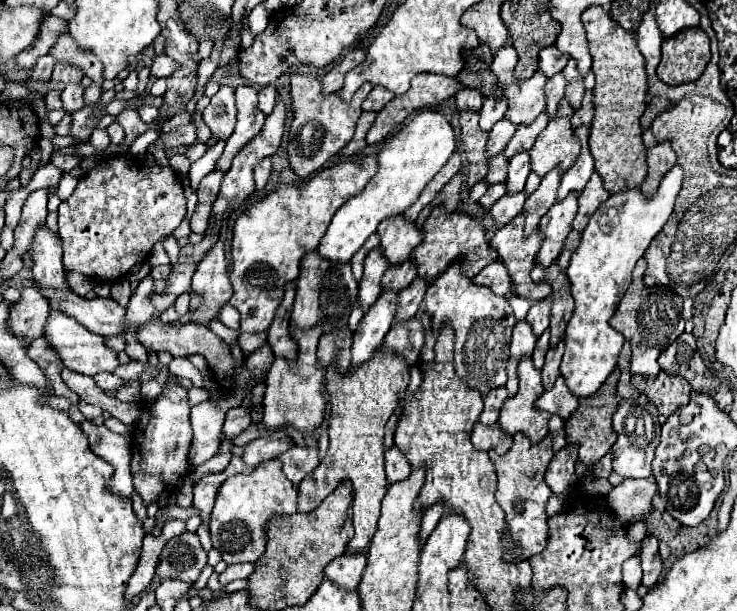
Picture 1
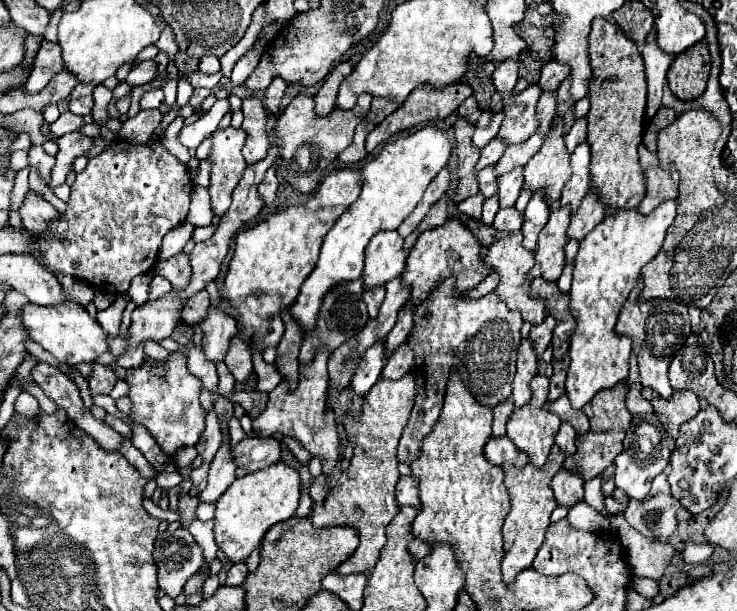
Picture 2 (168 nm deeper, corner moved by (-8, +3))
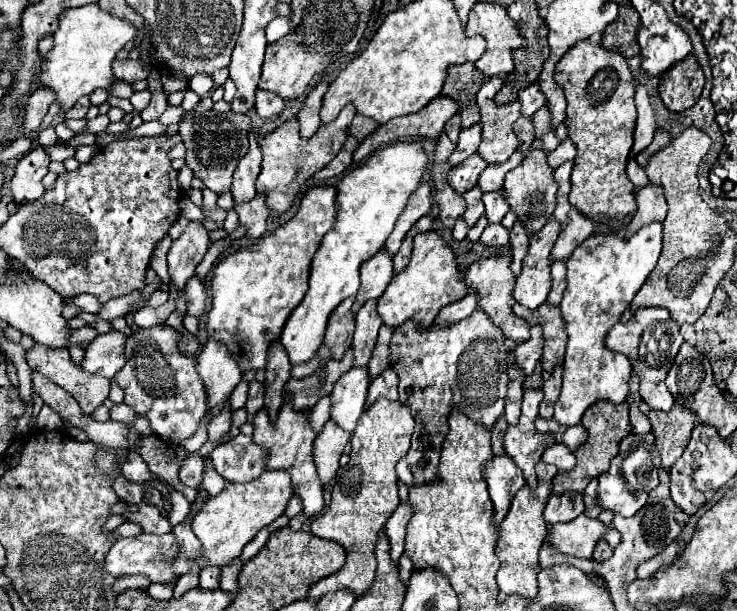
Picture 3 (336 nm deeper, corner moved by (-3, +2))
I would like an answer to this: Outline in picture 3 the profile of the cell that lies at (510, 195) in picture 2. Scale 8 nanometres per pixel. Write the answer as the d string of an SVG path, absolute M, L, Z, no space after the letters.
M503 190L483 194L483 204L485 204L485 218L489 220L489 224L499 224L503 216L509 212L509 204L503 198Z

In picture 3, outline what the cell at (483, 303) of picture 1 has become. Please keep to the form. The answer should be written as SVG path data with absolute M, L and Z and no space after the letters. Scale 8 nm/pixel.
M475 310L469 318L449 326L449 328L417 328L411 320L397 326L389 344L389 366L399 376L399 402L407 404L415 418L415 432L411 438L411 448L403 460L397 464L399 480L411 486L423 486L439 478L439 458L441 446L449 432L447 418L453 408L463 412L469 420L485 426L487 430L503 416L503 400L507 392L507 348L503 332L491 322L485 312Z

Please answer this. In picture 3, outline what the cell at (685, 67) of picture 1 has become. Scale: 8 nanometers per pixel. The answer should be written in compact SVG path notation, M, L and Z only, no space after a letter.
M689 54L681 64L675 64L661 76L659 96L669 112L683 112L691 108L703 90L703 70L699 68L693 54Z

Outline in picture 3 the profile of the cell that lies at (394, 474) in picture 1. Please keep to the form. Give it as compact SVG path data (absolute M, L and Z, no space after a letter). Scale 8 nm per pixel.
M401 504L385 526L385 532L389 536L389 544L391 544L391 560L395 564L399 564L399 558L405 548L405 528L407 528L411 514L413 514L411 504Z

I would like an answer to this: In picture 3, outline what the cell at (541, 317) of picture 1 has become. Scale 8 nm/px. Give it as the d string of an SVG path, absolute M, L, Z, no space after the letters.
M531 326L531 336L529 340L521 342L515 352L513 352L513 362L517 364L517 368L529 376L535 368L535 364L541 358L541 348L543 348L543 336L541 336L541 328L539 326Z

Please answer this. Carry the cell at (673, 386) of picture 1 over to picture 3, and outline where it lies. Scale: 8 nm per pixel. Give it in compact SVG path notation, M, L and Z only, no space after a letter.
M641 402L639 410L649 418L653 426L661 466L665 470L671 470L671 466L681 458L685 442L689 440L691 430L695 428L695 414L685 408L679 408L677 404L669 412L657 412L647 408L645 402Z

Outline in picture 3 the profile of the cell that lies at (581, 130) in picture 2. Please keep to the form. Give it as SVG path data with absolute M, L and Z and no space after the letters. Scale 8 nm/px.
M567 138L563 144L559 144L551 154L547 154L547 164L549 168L559 168L563 162L567 160L573 160L575 158L575 148L573 148L573 142Z

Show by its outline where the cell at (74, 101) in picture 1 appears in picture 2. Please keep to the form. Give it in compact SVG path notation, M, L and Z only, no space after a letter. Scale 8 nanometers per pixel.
M80 97L80 99L72 99L68 103L68 109L74 115L90 115L92 111L92 97Z

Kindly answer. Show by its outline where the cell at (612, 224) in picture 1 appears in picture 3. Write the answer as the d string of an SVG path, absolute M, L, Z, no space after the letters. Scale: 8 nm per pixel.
M647 224L629 240L613 234L593 234L567 258L567 288L559 304L569 336L563 362L563 388L553 418L563 426L581 422L585 410L599 400L621 404L627 398L631 362L605 348L607 332L619 322L661 254L661 224Z

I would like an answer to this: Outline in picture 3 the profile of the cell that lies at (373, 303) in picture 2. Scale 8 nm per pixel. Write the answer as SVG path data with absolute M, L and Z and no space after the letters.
M373 300L363 304L363 308L357 314L357 328L355 328L355 338L353 338L353 366L365 366L371 360L371 352L375 348L377 332L381 328L381 318L375 310Z

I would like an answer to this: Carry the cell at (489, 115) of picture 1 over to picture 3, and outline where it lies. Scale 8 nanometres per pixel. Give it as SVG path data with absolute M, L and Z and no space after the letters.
M475 124L471 128L465 128L459 132L459 140L457 140L457 148L455 152L449 156L449 164L455 166L461 160L465 160L467 156L475 154L477 148L481 144L481 124Z

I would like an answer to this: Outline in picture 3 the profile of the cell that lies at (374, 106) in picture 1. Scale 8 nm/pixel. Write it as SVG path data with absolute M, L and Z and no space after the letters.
M357 114L357 116L353 118L351 126L349 126L349 134L351 134L353 138L357 138L359 142L363 142L365 136L369 136L377 126L379 126L379 124L375 124L371 118Z

